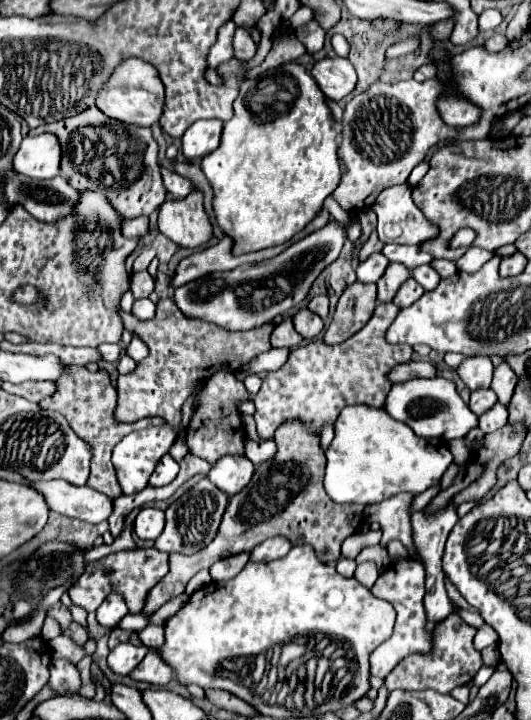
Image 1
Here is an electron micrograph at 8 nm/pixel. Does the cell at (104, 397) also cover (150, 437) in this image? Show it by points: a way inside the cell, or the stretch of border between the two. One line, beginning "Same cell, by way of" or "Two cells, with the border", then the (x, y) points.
Two cells, with the border (122, 495), (116, 477), (116, 470), (112, 463), (112, 453), (115, 446), (131, 432), (150, 427), (163, 427), (166, 423)

